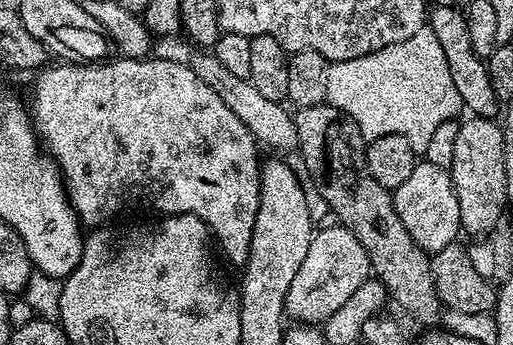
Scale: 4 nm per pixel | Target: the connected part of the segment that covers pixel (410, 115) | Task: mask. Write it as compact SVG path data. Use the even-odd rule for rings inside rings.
M428 26L416 30L412 38L396 42L396 46L388 46L360 58L333 61L326 69L326 100L344 115L350 116L352 122L360 126L361 135L366 132L363 138L367 142L384 134L400 134L408 138L408 142L412 142L415 154L425 153L428 141L440 122L455 119L462 108L462 99L460 94L456 94L452 74L448 74L448 62L444 58L444 49L440 47L440 38L436 38L436 34Z

